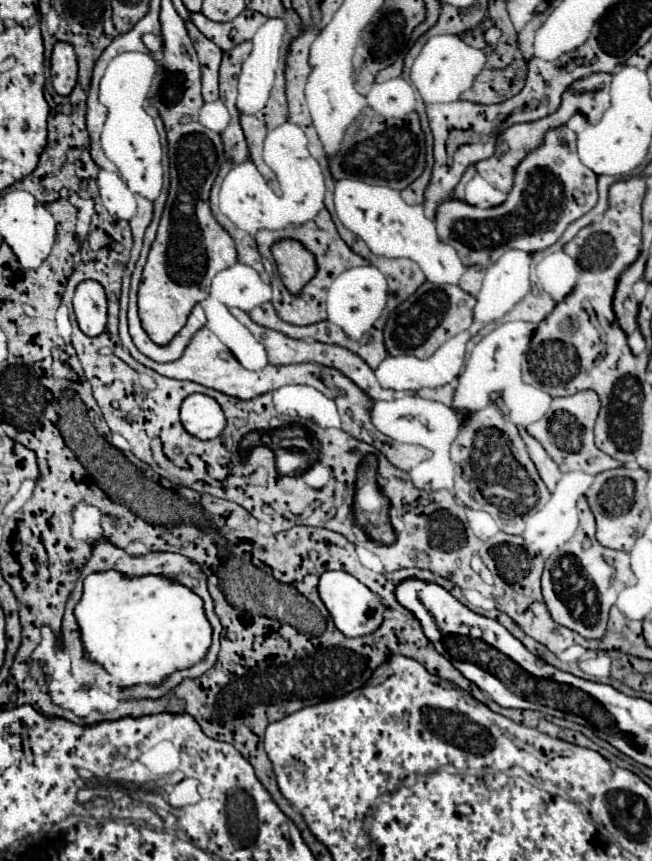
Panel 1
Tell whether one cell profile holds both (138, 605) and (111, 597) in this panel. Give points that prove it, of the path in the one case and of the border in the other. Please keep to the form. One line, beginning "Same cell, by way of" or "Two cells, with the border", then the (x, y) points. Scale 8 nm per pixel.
Same cell, by way of (124, 596)

